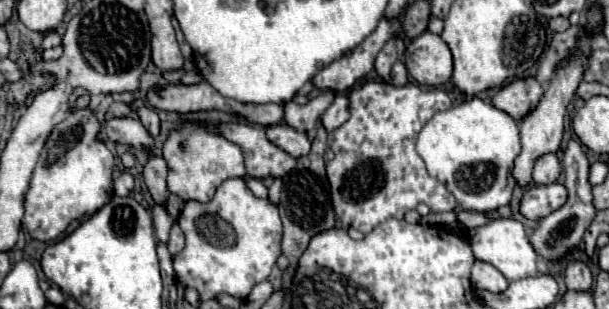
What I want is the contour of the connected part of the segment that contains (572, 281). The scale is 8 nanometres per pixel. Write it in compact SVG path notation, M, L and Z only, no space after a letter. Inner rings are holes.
M573 262L567 266L565 272L565 284L569 290L577 290L577 292L589 292L591 284L593 284L593 276L587 264L583 262Z

